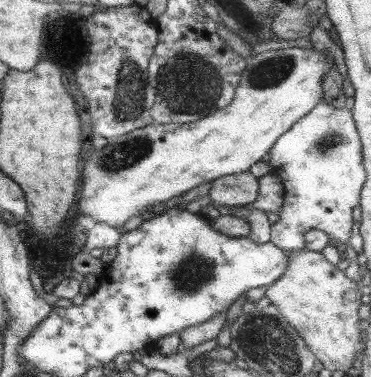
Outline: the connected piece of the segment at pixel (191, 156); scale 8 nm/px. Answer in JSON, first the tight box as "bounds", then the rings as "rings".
{"bounds":[78,45,331,229],"rings":[[[290,45],[288,48],[275,49],[263,51],[260,54],[250,55],[247,59],[248,67],[241,73],[240,83],[237,85],[236,96],[233,98],[232,104],[226,106],[222,110],[216,110],[214,113],[210,113],[209,116],[204,117],[202,120],[177,125],[177,124],[159,124],[156,127],[148,125],[140,129],[136,129],[134,132],[126,134],[124,137],[118,136],[116,139],[110,139],[108,143],[102,149],[90,153],[90,157],[86,159],[86,165],[84,165],[84,181],[82,181],[81,196],[78,198],[78,207],[80,215],[86,217],[92,217],[96,222],[102,222],[113,228],[122,229],[123,223],[133,215],[139,215],[145,211],[145,208],[149,205],[160,205],[167,199],[172,197],[182,196],[186,191],[193,189],[199,185],[207,182],[212,182],[218,177],[230,176],[238,173],[246,173],[249,171],[250,166],[254,163],[261,161],[264,155],[269,154],[270,149],[281,138],[282,134],[289,132],[289,129],[293,127],[298,120],[302,120],[308,113],[323,101],[323,77],[325,73],[331,69],[331,59],[327,58],[324,54],[321,54],[315,49],[307,50],[306,48],[298,48],[295,45]]]}

